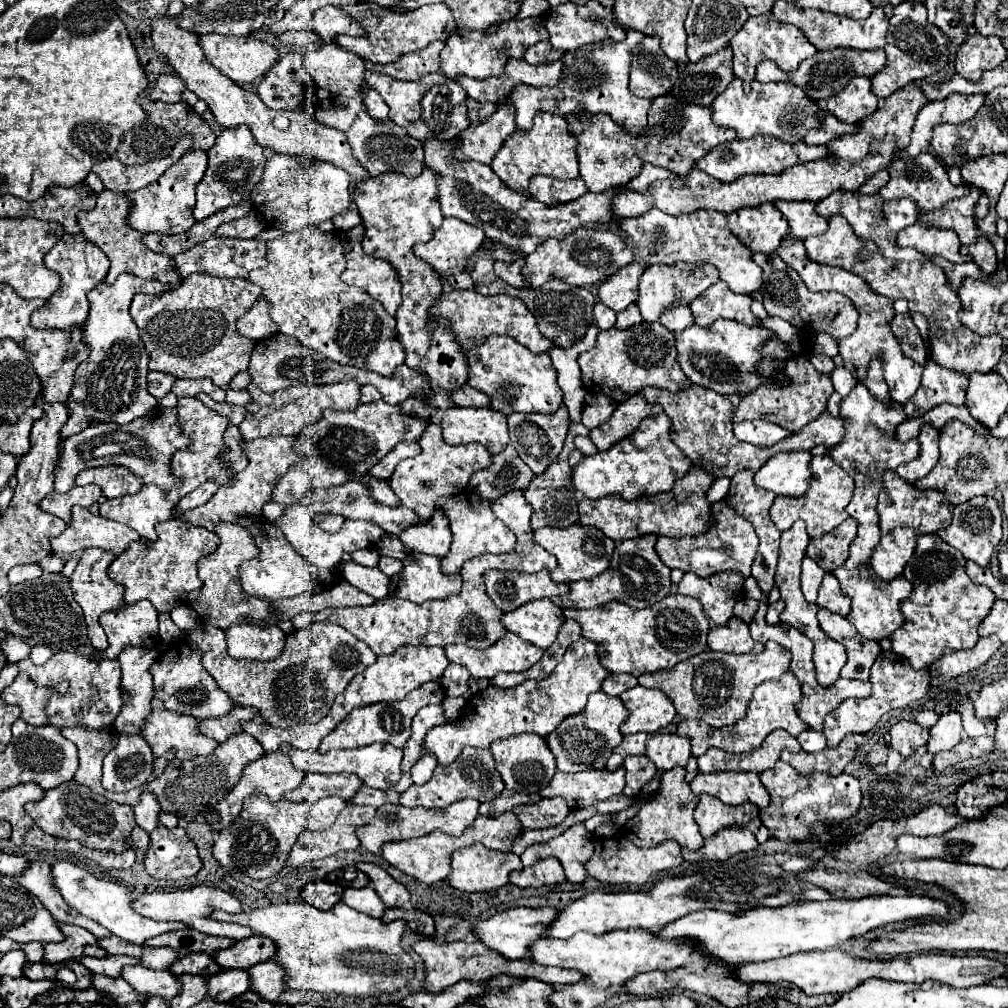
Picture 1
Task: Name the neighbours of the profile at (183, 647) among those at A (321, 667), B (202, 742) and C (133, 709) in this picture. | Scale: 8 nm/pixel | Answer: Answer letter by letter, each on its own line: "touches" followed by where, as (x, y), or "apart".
A: touches (207, 670)
B: touches (174, 710)
C: touches (151, 674)

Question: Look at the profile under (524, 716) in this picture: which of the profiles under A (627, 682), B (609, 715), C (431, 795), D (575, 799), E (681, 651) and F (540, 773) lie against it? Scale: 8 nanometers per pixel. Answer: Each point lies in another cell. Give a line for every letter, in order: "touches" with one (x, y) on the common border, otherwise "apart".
A: touches (602, 680)
B: touches (573, 713)
C: touches (462, 752)
D: apart
E: touches (596, 653)
F: touches (517, 734)

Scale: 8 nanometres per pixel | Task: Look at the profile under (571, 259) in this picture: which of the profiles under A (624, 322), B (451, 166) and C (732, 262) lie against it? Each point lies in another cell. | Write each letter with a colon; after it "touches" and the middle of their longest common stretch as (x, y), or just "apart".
A: apart
B: touches (565, 237)
C: touches (633, 249)

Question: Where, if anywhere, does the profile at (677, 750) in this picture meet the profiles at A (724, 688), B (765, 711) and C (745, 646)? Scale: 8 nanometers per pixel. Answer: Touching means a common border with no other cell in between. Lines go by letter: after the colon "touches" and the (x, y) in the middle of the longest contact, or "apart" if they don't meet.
A: apart
B: touches (688, 739)
C: apart

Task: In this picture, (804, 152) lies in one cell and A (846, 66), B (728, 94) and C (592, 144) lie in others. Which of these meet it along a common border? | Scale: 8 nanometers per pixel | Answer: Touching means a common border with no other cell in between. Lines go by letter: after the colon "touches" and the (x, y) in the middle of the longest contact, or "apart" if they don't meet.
A: apart
B: touches (769, 135)
C: touches (713, 148)

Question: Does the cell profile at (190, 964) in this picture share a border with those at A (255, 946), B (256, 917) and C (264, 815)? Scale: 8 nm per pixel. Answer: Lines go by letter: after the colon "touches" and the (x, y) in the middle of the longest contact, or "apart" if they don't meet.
A: touches (217, 963)
B: apart
C: apart

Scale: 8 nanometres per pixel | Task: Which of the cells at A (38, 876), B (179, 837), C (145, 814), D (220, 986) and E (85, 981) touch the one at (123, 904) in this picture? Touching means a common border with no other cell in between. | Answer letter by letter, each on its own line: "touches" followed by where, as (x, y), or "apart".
A: touches (75, 908)
B: apart
C: apart
D: apart
E: apart

